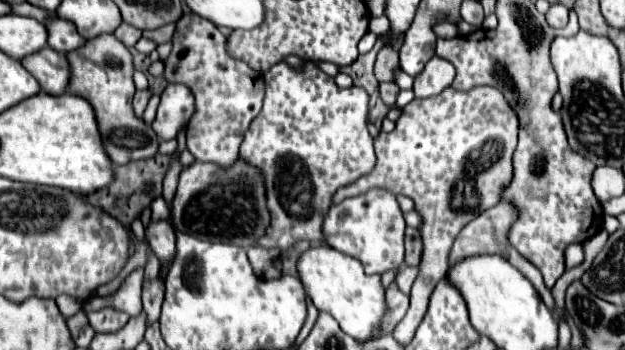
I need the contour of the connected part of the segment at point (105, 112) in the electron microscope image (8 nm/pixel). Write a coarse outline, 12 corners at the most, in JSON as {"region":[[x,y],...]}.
{"region":[[113,34],[67,52],[113,166],[155,156],[135,116],[133,56]]}

